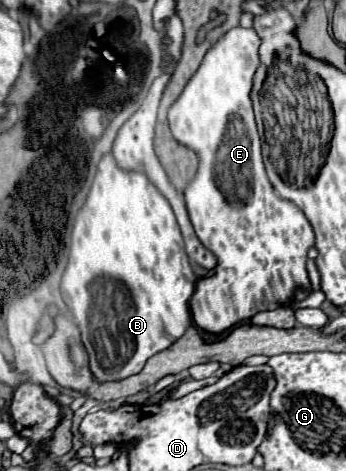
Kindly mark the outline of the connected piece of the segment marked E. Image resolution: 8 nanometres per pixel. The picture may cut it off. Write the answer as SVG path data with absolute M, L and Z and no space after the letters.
M231 28L203 58L199 70L183 88L181 96L169 108L167 120L173 138L193 150L199 158L195 178L185 188L185 202L195 234L201 244L217 258L211 276L197 280L197 290L189 302L193 324L207 334L221 334L233 326L251 320L265 310L277 310L295 298L297 290L309 290L305 268L307 250L315 244L315 234L305 214L293 204L279 198L265 174L261 158L261 140L255 128L251 108L251 80L259 66L259 38L253 28Z

